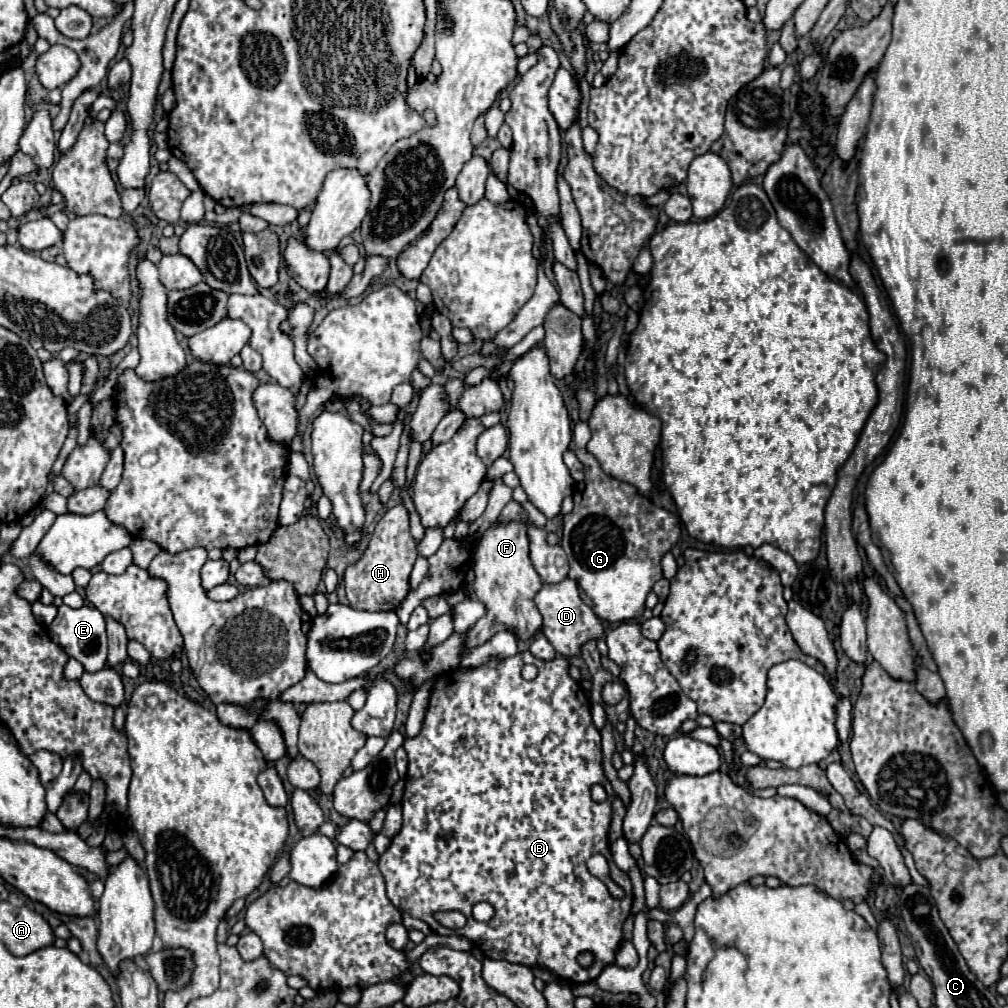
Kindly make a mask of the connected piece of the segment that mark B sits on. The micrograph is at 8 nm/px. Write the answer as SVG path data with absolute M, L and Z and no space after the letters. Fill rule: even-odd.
M519 652L511 658L491 658L489 662L481 664L481 666L469 668L469 672L447 672L447 674L439 674L435 678L435 684L431 688L431 698L427 704L427 712L425 712L425 718L421 724L421 732L415 738L407 738L403 744L403 748L409 756L409 770L407 770L405 790L403 790L403 800L401 800L403 828L391 840L385 854L379 856L379 870L385 876L387 898L393 902L393 906L397 906L399 910L407 912L413 918L427 922L435 934L465 936L465 938L473 940L473 944L487 958L507 960L507 962L523 964L529 968L545 968L545 970L553 972L555 978L567 982L569 986L577 986L577 984L593 982L605 966L615 962L615 954L623 940L623 922L631 914L633 890L631 890L629 876L625 872L621 872L615 866L615 862L611 860L607 832L609 832L609 824L611 824L611 800L615 798L615 792L613 792L611 784L607 782L603 768L601 768L601 734L593 726L593 720L591 720L591 702L585 698L585 692L579 686L579 682L575 682L569 676L567 668L569 668L569 662L561 656L557 656L551 662L545 662L545 660L537 660L531 652ZM523 664L537 664L539 678L525 682L521 678ZM595 784L601 784L607 790L605 802L593 802L591 786L595 786ZM593 854L603 854L607 858L609 868L611 868L611 878L627 892L625 900L615 900L611 894L607 894L607 886L599 878L589 874L585 862ZM477 902L489 902L495 908L495 916L489 922L477 922L471 916L471 908ZM437 910L459 910L467 916L467 924L461 930L449 930L435 920L433 914ZM585 950L595 954L595 964L589 970L581 968L575 958L579 952L585 952Z

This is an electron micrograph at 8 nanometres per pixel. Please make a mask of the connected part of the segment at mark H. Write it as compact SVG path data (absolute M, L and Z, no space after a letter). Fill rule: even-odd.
M401 504L395 508L389 508L383 518L377 522L373 538L363 552L363 556L347 566L343 574L345 592L349 598L349 604L355 610L367 610L367 612L383 612L383 610L399 610L401 602L409 594L409 576L417 558L417 546L413 542L413 536L409 532L409 510Z

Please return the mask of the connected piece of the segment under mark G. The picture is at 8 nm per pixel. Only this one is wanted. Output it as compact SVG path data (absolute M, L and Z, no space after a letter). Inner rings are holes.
M579 420L573 428L573 450L585 464L585 480L575 494L573 512L563 516L561 548L571 566L569 578L593 600L593 612L601 620L635 620L643 614L645 598L653 590L653 584L663 578L661 558L679 540L681 522L675 514L643 498L631 484L607 476L599 460L587 452L589 440L589 426Z

